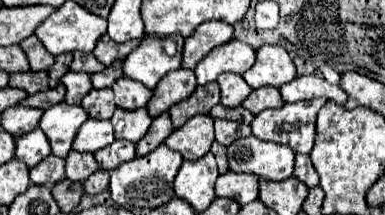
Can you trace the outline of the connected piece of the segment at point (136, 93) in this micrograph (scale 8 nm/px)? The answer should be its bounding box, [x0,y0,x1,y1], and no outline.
[112,77,152,111]

